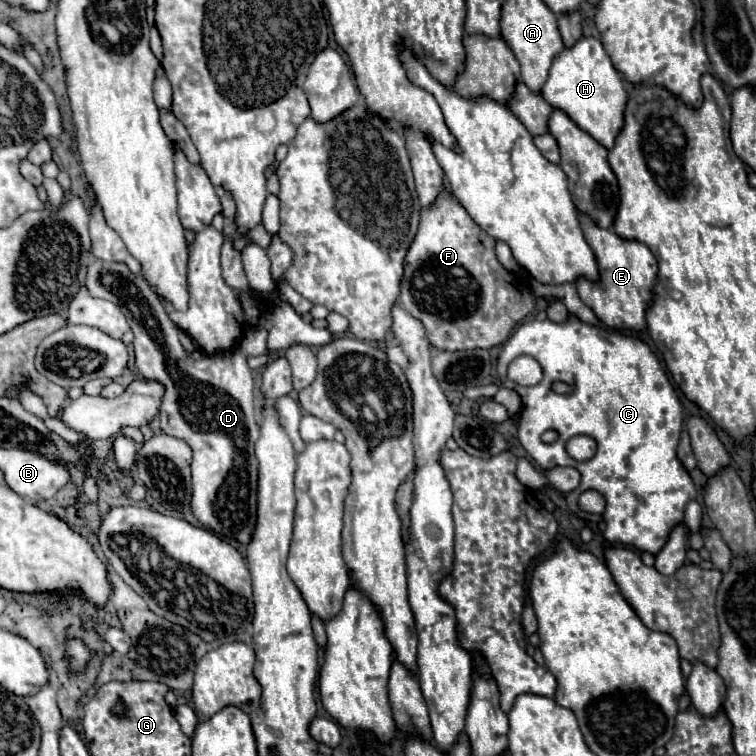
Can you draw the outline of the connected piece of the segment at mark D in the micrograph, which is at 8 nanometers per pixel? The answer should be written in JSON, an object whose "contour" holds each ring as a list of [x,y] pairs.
{"contour":[[[93,260],[87,268],[85,286],[91,296],[111,300],[123,310],[135,334],[133,348],[139,374],[147,380],[159,380],[167,388],[159,414],[161,430],[185,440],[193,450],[193,514],[209,530],[247,544],[257,510],[253,444],[259,436],[259,426],[253,408],[253,378],[245,356],[265,354],[267,330],[249,328],[239,344],[239,352],[215,354],[207,356],[207,362],[197,362],[181,346],[179,328],[167,316],[161,300],[125,264]]]}

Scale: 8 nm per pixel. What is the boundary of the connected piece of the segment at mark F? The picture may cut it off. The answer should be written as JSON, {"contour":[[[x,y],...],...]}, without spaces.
{"contour":[[[445,190],[429,210],[421,210],[419,232],[405,258],[405,276],[399,304],[403,304],[403,308],[423,324],[429,344],[439,350],[457,352],[503,344],[513,328],[535,310],[535,296],[531,294],[529,286],[523,284],[523,280],[515,278],[497,262],[495,240],[487,236],[471,220],[467,210]]]}

